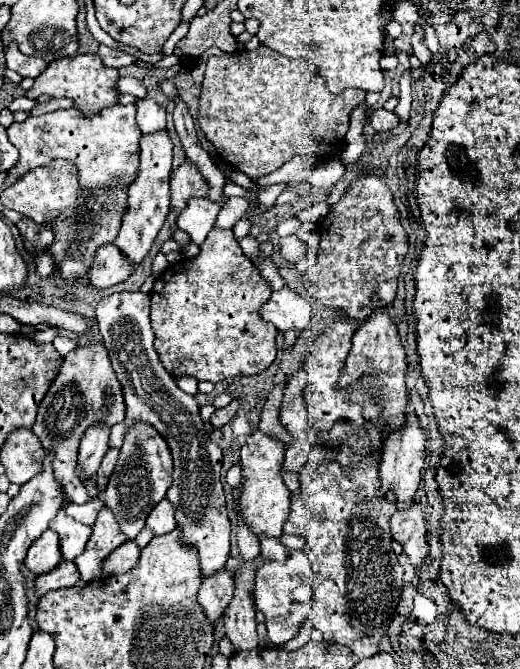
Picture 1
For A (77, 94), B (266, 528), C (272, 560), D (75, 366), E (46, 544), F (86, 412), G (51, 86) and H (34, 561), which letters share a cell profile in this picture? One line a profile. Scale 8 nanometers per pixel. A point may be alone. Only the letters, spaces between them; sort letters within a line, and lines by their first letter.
A G
B
C
D F
E H

